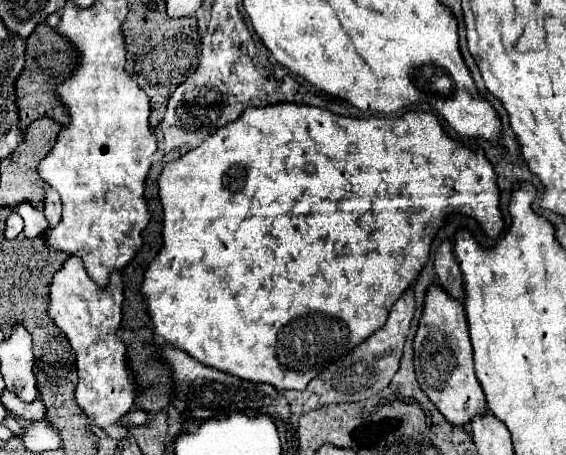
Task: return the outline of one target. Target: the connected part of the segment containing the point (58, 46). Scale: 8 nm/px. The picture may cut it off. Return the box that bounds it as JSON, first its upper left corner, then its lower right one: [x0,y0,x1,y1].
[17,22,79,130]

